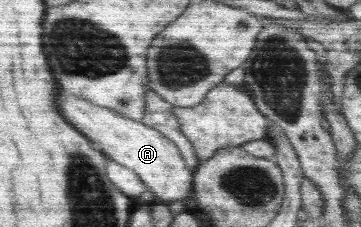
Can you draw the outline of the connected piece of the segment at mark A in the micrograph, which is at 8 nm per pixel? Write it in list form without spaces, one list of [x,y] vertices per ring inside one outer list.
[[[59,91],[57,105],[62,116],[75,129],[101,145],[102,152],[109,159],[131,168],[154,195],[154,203],[170,204],[184,201],[192,191],[192,171],[187,167],[180,149],[169,138],[155,128],[141,121],[123,117],[106,107],[97,107],[86,99]]]

